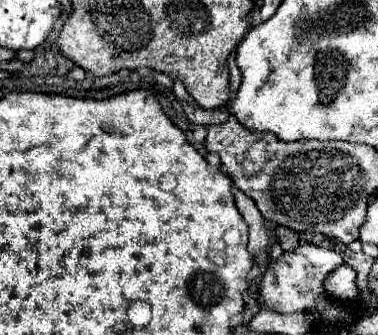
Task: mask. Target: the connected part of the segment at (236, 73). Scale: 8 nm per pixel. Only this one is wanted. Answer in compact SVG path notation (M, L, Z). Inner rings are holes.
M234 54L228 58L228 68L230 68L230 88L232 88L232 98L236 96L236 88L238 88L238 84L240 84L240 70L238 70L238 66L236 66L236 62L234 62L236 58L234 58Z

